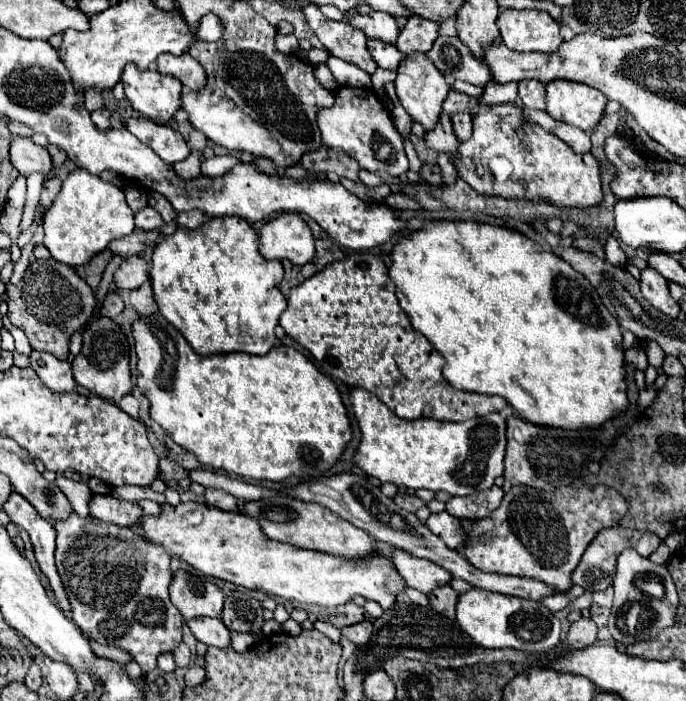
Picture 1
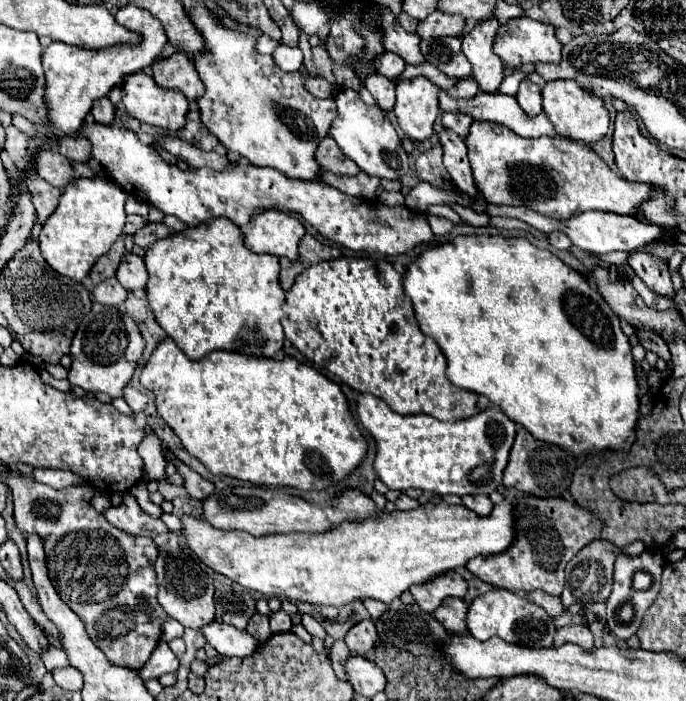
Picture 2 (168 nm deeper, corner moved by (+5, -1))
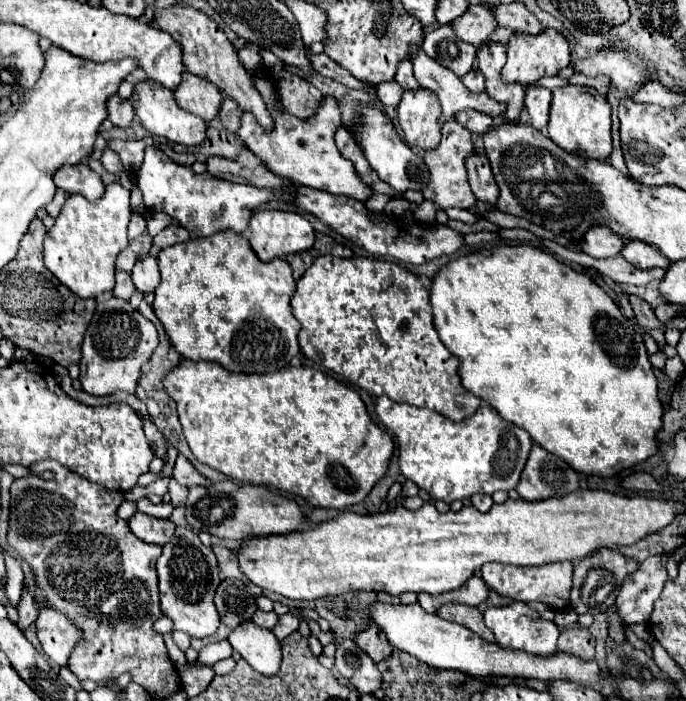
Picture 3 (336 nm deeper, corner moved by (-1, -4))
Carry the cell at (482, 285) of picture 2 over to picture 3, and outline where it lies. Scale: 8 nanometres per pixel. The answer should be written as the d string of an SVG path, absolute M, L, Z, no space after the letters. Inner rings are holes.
M502 245L492 249L480 249L470 255L462 255L456 261L450 261L444 265L434 277L430 287L430 305L434 315L434 327L440 335L440 341L450 349L452 355L460 359L460 381L462 385L486 401L490 407L502 415L502 419L526 429L530 437L544 447L546 451L562 457L574 471L580 471L584 475L598 475L598 477L614 477L616 473L634 467L636 463L644 463L648 457L656 453L656 441L654 435L662 427L662 405L658 399L658 381L652 373L652 365L648 361L648 353L644 351L642 335L636 333L628 317L624 317L618 309L618 305L600 289L590 275L574 271L570 265L558 261L552 253L530 247L530 245Z

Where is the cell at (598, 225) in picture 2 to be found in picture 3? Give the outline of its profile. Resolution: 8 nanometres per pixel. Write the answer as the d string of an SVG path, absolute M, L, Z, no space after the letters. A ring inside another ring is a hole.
M594 225L584 233L580 245L582 245L582 251L588 253L590 257L606 259L616 257L622 251L622 247L626 245L626 239L622 239L608 225Z

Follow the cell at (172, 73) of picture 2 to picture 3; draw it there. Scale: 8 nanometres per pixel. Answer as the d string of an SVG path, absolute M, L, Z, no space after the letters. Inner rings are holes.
M190 71L182 73L182 83L176 87L174 97L178 105L204 121L210 121L218 115L222 95L208 79L202 79Z

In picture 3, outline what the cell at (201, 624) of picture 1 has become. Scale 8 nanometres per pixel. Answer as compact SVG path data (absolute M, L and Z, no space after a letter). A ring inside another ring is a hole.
M252 621L238 625L230 635L228 641L234 651L242 655L262 675L276 675L280 667L280 643L272 631L254 625Z

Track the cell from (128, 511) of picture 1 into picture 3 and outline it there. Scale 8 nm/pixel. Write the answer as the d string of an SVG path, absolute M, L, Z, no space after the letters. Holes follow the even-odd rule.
M134 513L128 519L128 527L130 531L142 539L144 543L154 543L154 545L164 545L170 541L170 537L174 535L174 523L170 519L158 519L152 515L144 515L144 513Z

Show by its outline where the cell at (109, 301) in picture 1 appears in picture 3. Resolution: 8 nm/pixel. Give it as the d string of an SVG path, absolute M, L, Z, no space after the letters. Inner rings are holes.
M116 271L116 285L114 285L114 289L112 289L112 295L118 297L118 299L128 301L134 291L136 291L136 287L134 287L130 275L124 273L124 271Z

